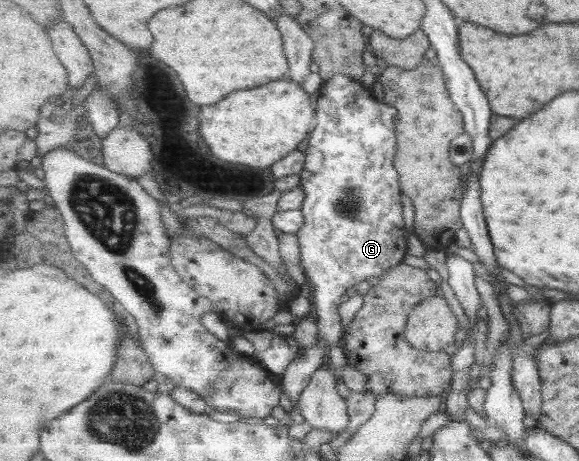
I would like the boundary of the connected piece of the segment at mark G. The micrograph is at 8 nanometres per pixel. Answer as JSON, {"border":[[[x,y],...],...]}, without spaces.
{"border":[[[337,73],[333,78],[323,82],[322,87],[313,96],[315,100],[315,106],[317,110],[317,124],[315,129],[311,132],[308,140],[308,147],[306,148],[306,161],[304,164],[304,169],[299,173],[301,175],[301,187],[305,191],[305,200],[302,204],[302,211],[304,214],[304,225],[298,231],[297,236],[301,242],[301,264],[305,268],[306,275],[309,277],[308,282],[311,285],[311,300],[315,304],[315,315],[317,318],[317,327],[319,330],[320,341],[311,347],[302,349],[299,351],[298,355],[295,357],[293,363],[286,369],[285,374],[282,377],[282,390],[288,392],[290,400],[294,404],[299,403],[301,399],[301,394],[309,387],[310,381],[312,381],[314,375],[319,371],[320,367],[325,365],[325,361],[328,360],[327,356],[329,349],[331,347],[338,347],[340,343],[340,337],[342,337],[342,321],[339,320],[338,309],[342,305],[342,295],[356,287],[360,282],[377,277],[378,280],[382,279],[382,276],[390,271],[393,267],[398,267],[408,251],[408,236],[409,232],[404,221],[403,214],[403,201],[401,196],[401,179],[399,176],[399,171],[394,165],[394,158],[397,154],[397,115],[398,110],[391,105],[388,105],[384,100],[378,101],[374,98],[372,91],[364,89],[362,87],[362,82],[352,79],[349,75],[345,73]]]}

